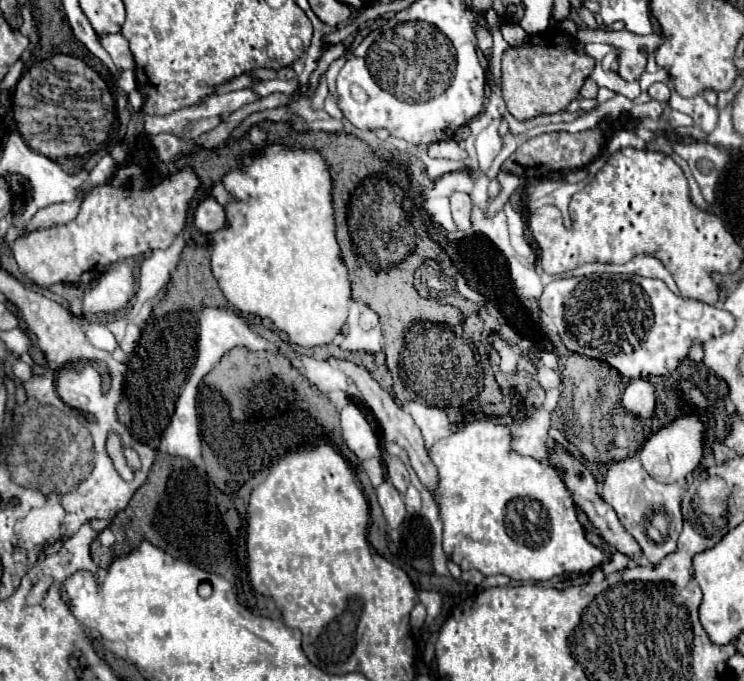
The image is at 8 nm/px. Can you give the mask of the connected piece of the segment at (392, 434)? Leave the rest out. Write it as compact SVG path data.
M341 361L341 367L347 367L349 377L351 377L353 383L359 387L359 391L361 391L365 403L369 405L369 409L371 409L373 415L377 417L377 421L379 421L379 425L381 425L381 431L383 431L383 439L401 445L401 447L409 453L411 467L413 467L415 473L419 475L421 483L423 483L429 491L433 491L433 489L435 489L435 467L431 467L431 459L427 459L427 449L423 447L423 437L421 437L421 431L419 431L419 427L415 425L415 421L393 401L393 397L391 397L385 389L379 387L379 383L369 375L369 371L367 371L365 367L359 367L359 365L351 363L351 361Z

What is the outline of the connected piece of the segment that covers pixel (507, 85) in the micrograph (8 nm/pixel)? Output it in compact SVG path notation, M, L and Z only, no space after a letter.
M547 27L537 35L537 41L529 39L519 47L505 49L503 53L501 93L507 111L519 121L565 111L569 103L579 97L579 91L593 67L595 59L585 53L577 53L571 35L559 27Z

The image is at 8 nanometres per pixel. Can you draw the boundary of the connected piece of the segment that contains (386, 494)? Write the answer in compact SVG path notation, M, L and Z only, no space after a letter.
M383 481L379 487L375 487L375 493L377 493L379 505L383 509L383 517L387 519L389 527L397 529L405 519L403 497L399 495L399 491L389 481Z

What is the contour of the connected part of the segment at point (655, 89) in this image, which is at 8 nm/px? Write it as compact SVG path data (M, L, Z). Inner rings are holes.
M653 83L653 85L649 87L649 95L651 95L653 99L657 99L657 101L667 103L669 97L671 97L671 91L669 91L669 87L667 87L665 83Z

